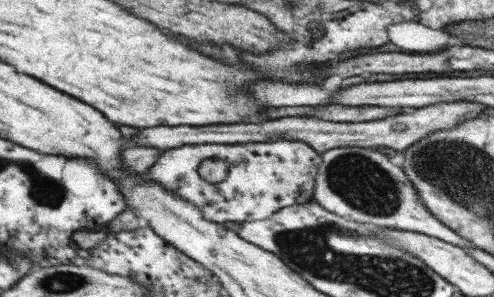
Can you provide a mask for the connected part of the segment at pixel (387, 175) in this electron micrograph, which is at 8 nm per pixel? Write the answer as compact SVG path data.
M334 148L326 150L320 156L320 160L322 162L318 166L318 174L314 180L312 200L324 210L372 228L416 232L426 234L428 238L450 242L452 246L476 248L468 240L460 238L454 230L444 226L438 218L434 218L418 198L416 188L410 184L402 168L392 166L390 160L374 148Z

